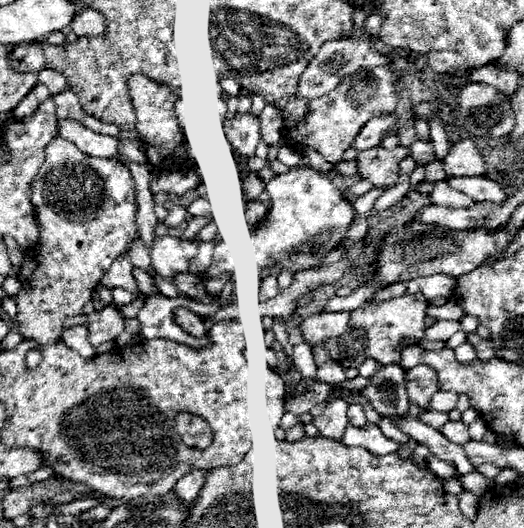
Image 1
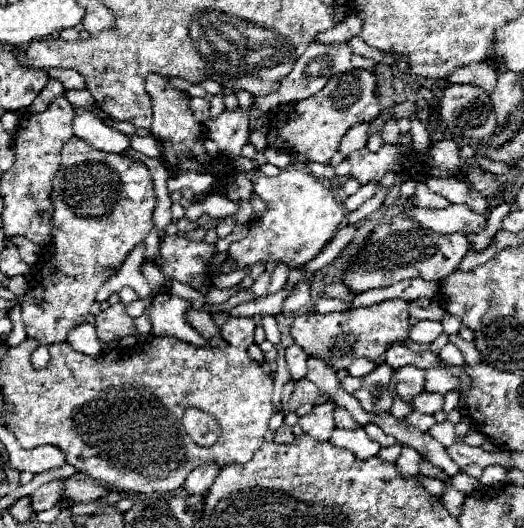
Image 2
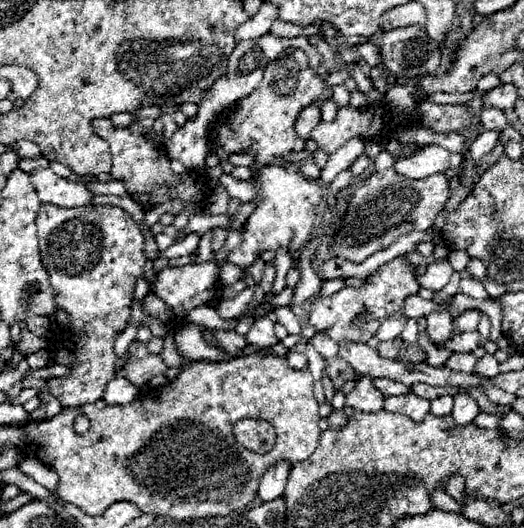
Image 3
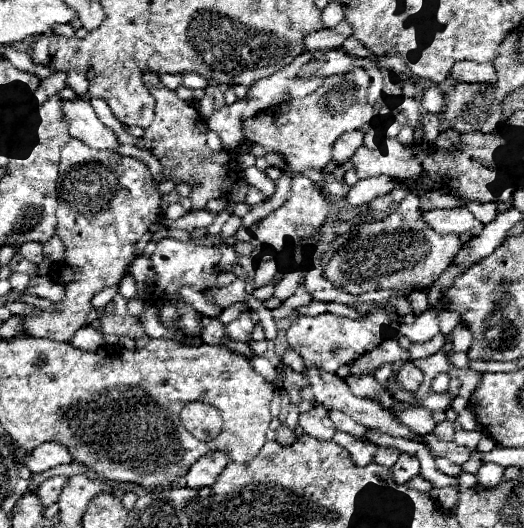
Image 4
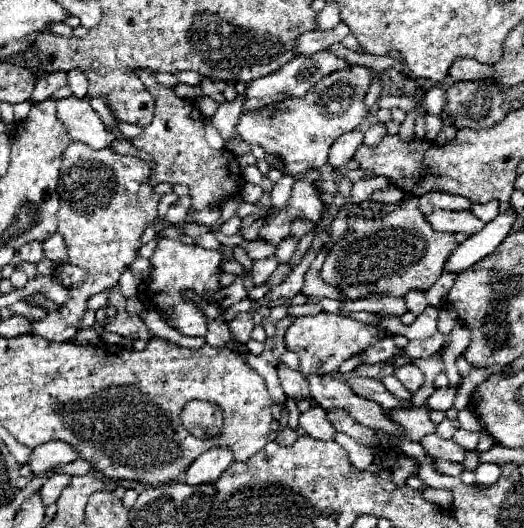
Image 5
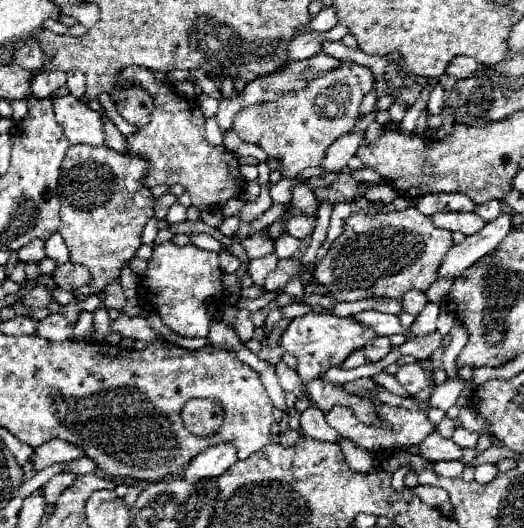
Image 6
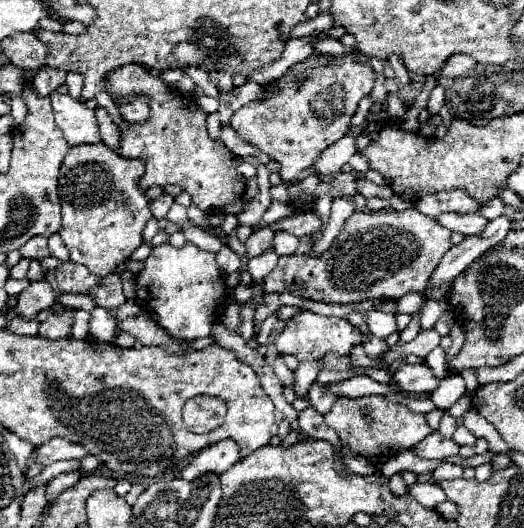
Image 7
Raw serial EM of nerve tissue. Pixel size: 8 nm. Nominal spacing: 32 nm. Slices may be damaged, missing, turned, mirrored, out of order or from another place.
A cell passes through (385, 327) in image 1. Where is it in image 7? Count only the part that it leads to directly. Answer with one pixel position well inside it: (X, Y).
(310, 337)

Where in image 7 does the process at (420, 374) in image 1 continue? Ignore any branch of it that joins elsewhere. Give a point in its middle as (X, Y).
(414, 379)

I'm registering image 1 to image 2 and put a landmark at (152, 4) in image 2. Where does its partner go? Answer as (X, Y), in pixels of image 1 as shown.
(137, 6)

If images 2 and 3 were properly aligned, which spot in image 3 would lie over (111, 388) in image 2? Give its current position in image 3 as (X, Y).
(158, 429)

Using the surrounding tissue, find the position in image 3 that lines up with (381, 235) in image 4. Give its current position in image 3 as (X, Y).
(366, 199)

